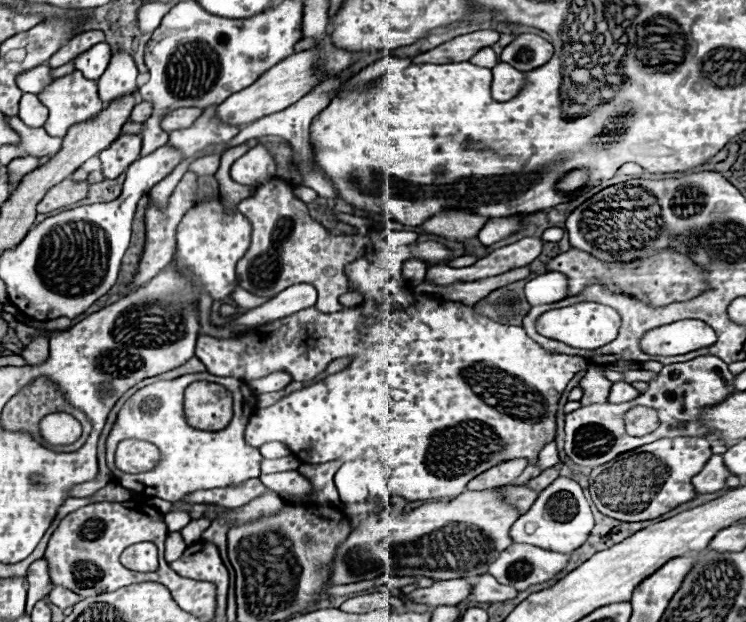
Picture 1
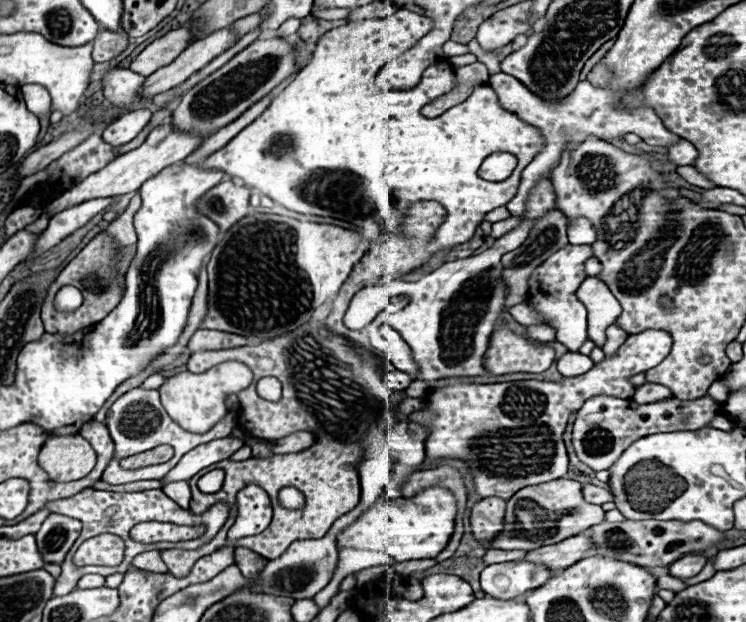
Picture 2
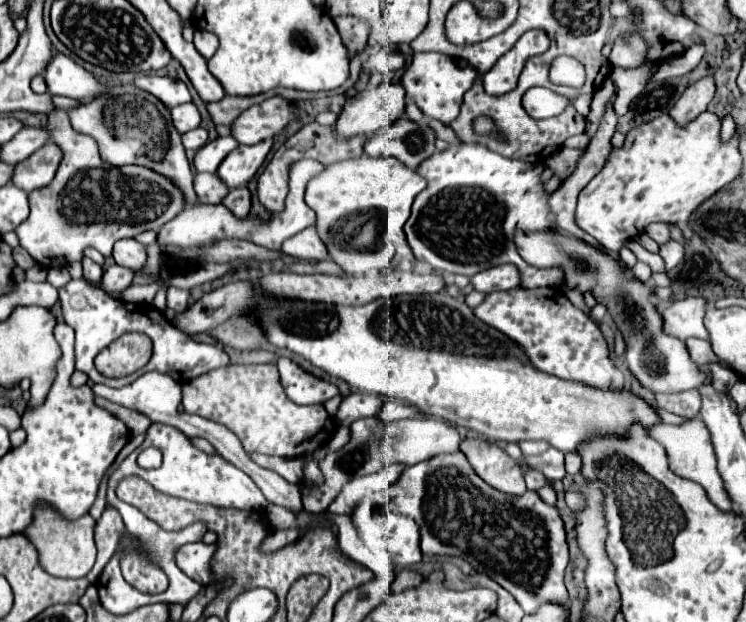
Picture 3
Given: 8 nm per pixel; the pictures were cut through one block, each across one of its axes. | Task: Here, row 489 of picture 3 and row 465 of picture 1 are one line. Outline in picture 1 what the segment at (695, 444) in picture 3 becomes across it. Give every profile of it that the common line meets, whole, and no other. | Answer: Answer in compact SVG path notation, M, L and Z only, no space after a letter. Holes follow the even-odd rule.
M712 454L708 458L708 462L704 464L704 468L692 476L692 486L698 494L710 494L710 492L718 492L722 490L726 484L726 478L730 476L728 468L722 462L720 454Z

